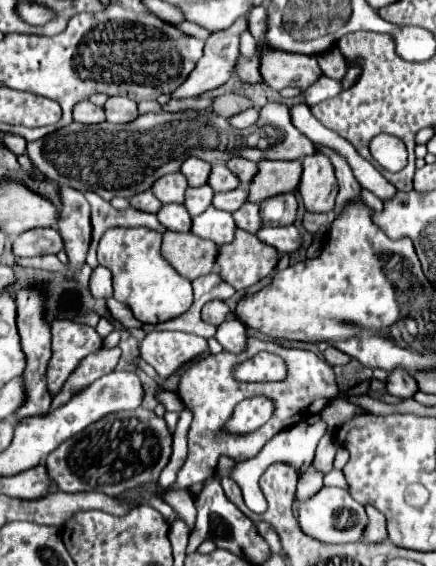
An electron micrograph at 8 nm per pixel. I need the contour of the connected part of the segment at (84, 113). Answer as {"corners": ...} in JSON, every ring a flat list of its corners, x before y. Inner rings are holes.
{"corners":[[80,101,74,105,74,113,72,113,76,123,102,123,104,117,104,109,96,107,88,101]]}

